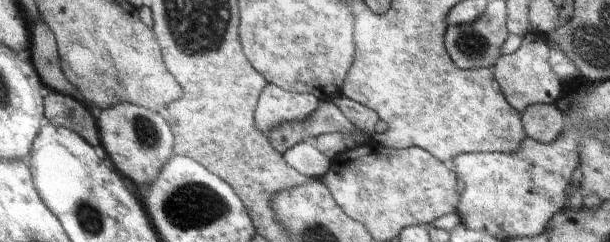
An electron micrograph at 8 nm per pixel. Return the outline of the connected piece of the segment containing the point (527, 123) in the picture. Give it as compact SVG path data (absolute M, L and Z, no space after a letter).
M557 104L533 105L521 114L523 130L527 137L543 144L555 142L565 130L567 115Z

